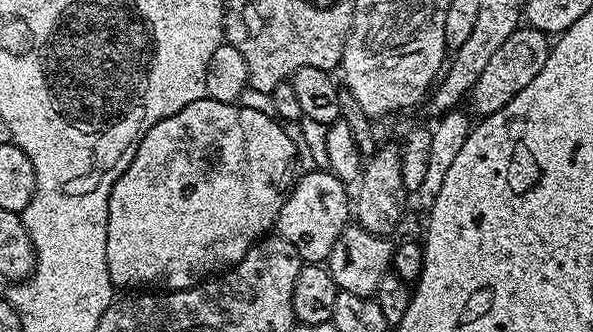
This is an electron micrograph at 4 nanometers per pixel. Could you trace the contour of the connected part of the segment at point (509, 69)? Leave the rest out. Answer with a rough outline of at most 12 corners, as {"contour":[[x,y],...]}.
{"contour":[[525,25],[511,33],[470,91],[490,117],[545,65],[550,40]]}

